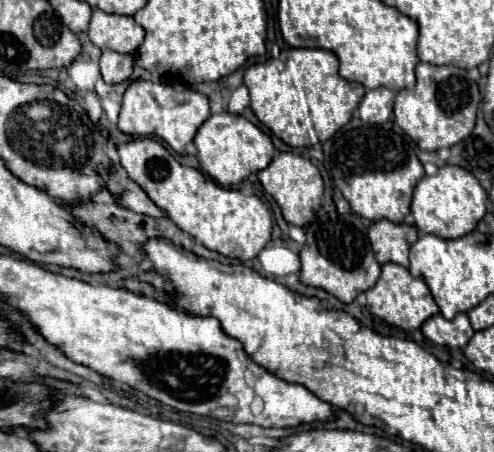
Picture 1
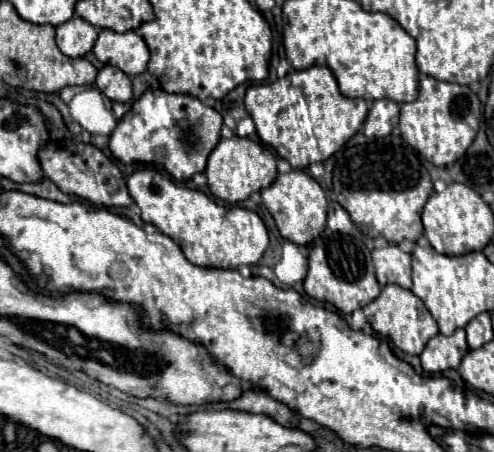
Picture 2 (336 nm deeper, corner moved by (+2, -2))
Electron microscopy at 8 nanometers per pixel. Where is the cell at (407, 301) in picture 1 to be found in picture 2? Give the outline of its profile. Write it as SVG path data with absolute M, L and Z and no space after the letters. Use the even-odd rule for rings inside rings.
M399 285L383 287L381 295L363 307L363 313L371 323L373 331L377 331L383 337L389 337L395 343L395 347L407 355L421 355L421 351L425 349L425 343L439 333L437 323L431 317L431 313L425 309L423 301L415 297L409 289L403 289Z

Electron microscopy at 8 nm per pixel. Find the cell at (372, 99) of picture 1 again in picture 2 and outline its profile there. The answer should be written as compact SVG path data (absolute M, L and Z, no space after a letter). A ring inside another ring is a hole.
M391 99L373 101L363 125L367 137L387 137L399 123L399 105Z

